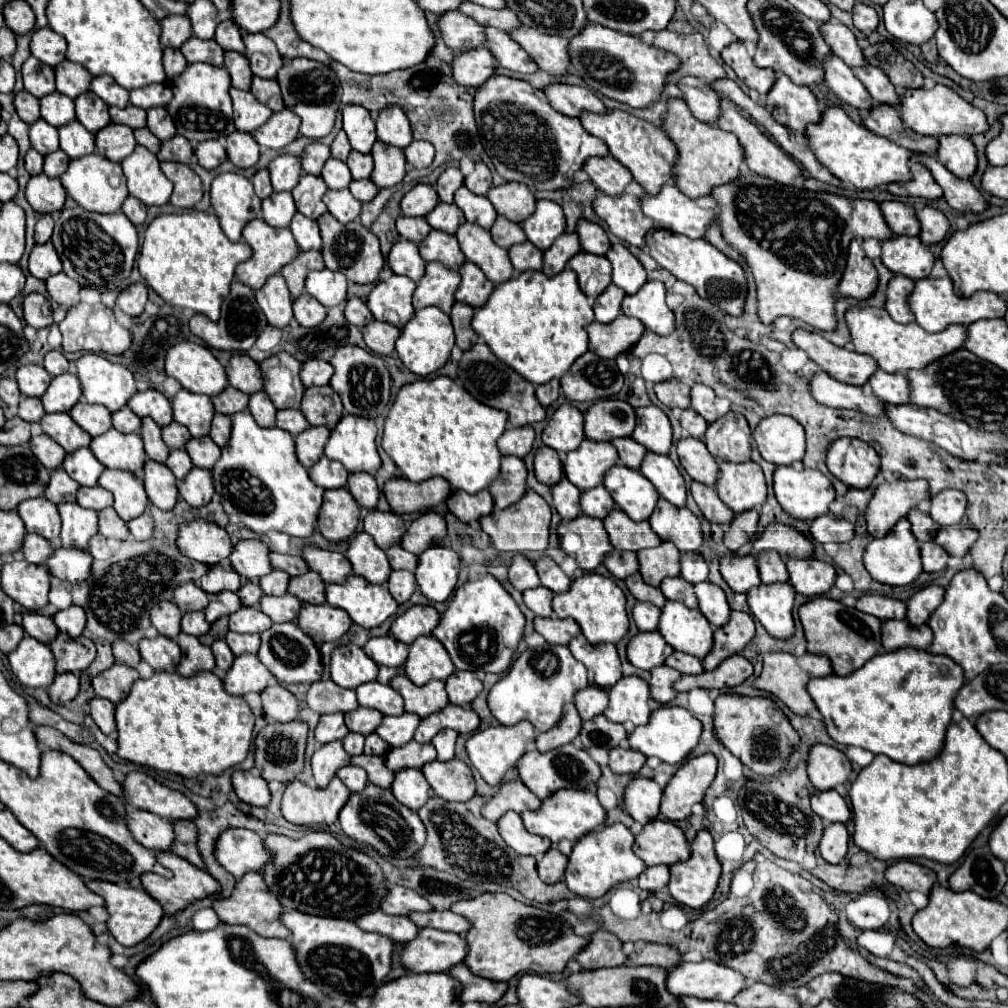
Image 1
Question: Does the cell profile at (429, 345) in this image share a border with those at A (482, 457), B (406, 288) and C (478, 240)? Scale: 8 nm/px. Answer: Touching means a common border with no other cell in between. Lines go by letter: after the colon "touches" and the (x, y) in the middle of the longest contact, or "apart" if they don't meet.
A: touches (429, 375)
B: touches (408, 320)
C: apart

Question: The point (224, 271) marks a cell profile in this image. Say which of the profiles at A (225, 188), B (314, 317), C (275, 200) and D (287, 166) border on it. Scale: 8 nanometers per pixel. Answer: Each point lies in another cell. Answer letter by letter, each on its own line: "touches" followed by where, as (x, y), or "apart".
A: touches (222, 228)
B: apart
C: apart
D: apart

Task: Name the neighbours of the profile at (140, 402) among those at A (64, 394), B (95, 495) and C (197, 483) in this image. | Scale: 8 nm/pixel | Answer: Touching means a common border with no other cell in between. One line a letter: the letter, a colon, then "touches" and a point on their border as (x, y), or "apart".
A: apart
B: apart
C: apart

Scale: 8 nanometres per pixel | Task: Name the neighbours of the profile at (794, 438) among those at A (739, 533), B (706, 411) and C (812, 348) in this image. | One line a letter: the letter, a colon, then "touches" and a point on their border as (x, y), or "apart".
A: apart
B: apart
C: apart

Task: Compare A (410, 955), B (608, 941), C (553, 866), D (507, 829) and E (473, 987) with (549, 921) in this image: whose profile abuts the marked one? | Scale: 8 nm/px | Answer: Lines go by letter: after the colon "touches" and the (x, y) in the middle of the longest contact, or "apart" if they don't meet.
A: touches (467, 948)
B: touches (582, 949)
C: apart
D: apart
E: touches (481, 975)

